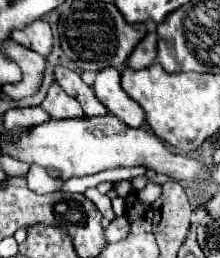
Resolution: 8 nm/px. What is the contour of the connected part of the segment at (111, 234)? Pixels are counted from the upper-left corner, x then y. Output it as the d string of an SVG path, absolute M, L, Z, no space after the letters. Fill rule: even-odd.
M126 215L117 217L110 222L110 226L104 230L104 238L106 242L118 242L129 232L129 222Z

